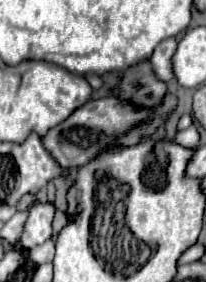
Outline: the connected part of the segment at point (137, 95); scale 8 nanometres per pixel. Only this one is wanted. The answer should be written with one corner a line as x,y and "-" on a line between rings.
149,61
139,63
123,71
119,85
119,97
131,101
133,105
157,105
165,95
165,83
159,81
149,65

